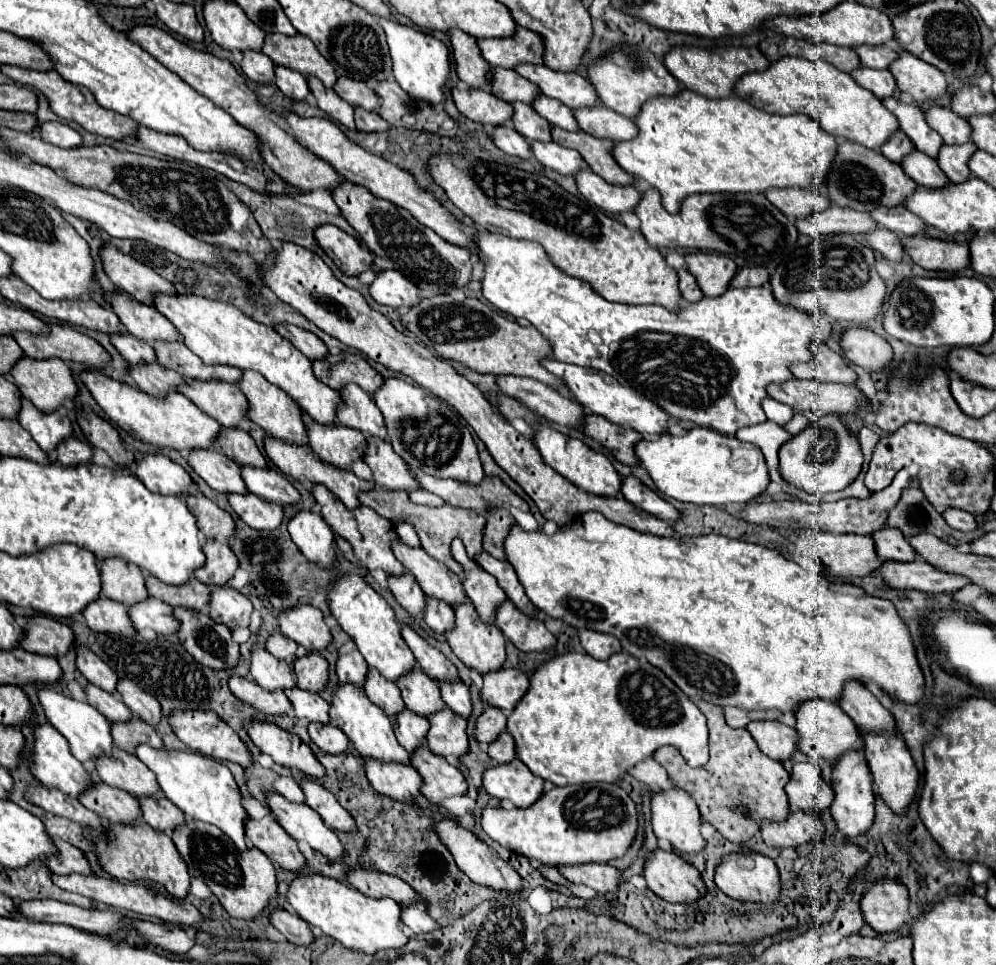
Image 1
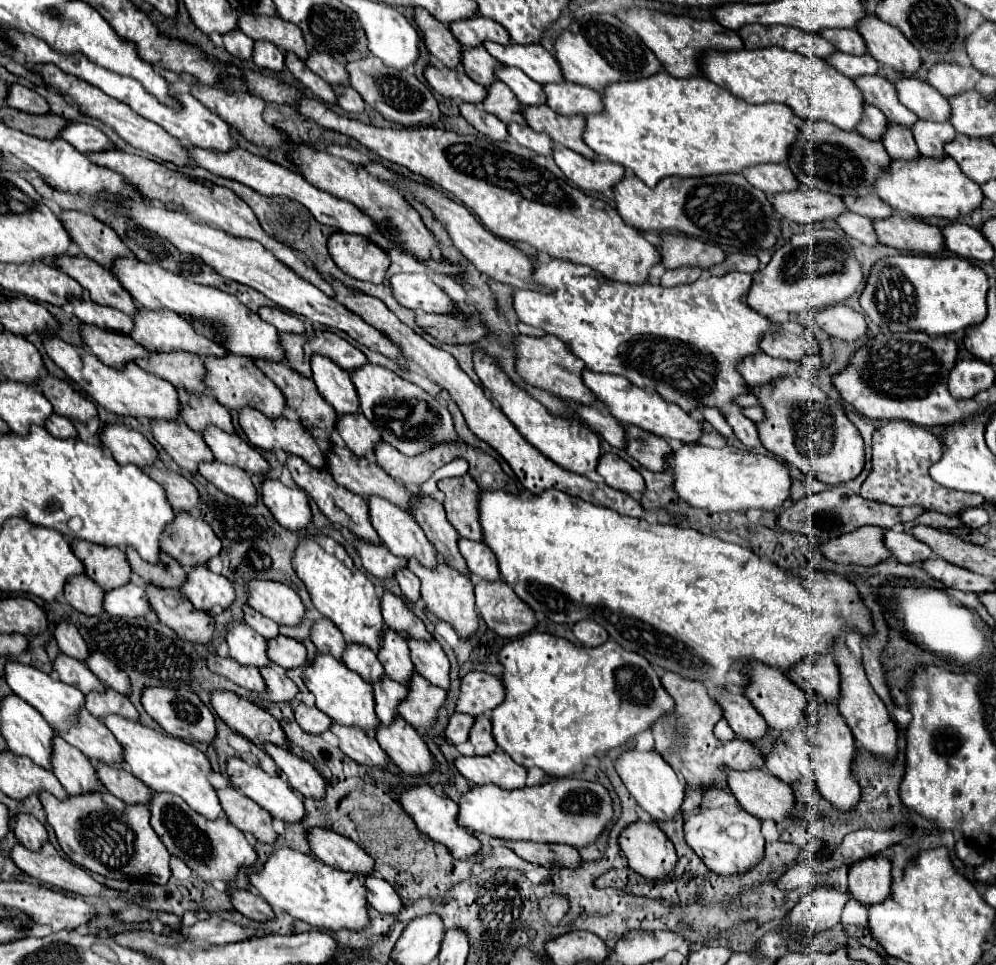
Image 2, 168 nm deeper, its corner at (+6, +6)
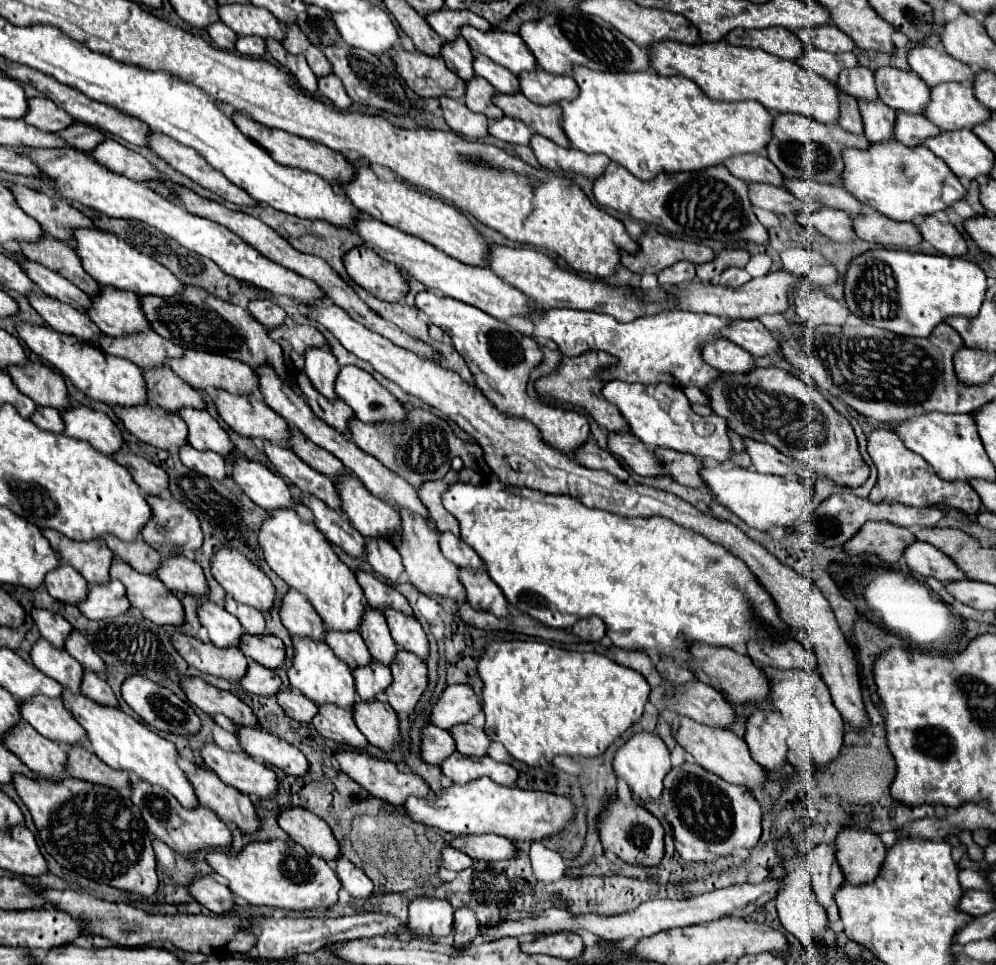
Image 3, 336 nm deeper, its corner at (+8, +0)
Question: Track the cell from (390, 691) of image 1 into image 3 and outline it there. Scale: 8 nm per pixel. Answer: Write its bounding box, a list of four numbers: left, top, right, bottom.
[325,631,371,669]

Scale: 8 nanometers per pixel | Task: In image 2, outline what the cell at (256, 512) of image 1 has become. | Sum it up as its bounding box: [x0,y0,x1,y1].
[199,461,257,503]

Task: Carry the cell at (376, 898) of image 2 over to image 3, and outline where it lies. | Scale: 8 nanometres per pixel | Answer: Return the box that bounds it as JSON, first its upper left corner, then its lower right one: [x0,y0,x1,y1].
[337,857,373,901]

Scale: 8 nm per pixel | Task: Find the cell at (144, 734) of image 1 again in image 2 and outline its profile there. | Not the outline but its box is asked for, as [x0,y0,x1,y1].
[85,687,137,719]

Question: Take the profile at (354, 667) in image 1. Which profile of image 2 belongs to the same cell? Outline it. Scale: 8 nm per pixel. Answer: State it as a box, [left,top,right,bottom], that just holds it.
[309,617,345,659]

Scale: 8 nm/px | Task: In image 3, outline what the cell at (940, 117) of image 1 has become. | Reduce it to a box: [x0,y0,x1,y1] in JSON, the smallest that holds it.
[875,67,929,115]

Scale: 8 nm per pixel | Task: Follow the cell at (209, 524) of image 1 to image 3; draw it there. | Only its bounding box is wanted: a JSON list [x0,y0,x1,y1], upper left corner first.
[113,451,171,499]

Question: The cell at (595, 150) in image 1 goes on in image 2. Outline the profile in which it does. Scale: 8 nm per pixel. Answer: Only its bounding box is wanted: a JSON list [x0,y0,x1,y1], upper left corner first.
[521,105,595,157]

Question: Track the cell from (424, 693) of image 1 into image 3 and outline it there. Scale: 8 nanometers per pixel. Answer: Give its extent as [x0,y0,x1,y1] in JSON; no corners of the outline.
[359,607,399,667]

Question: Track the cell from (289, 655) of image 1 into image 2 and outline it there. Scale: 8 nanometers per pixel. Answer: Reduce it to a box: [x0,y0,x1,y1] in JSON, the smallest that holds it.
[243,605,279,639]

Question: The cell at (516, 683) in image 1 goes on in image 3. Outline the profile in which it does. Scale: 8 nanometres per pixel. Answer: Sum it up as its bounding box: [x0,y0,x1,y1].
[431,685,481,729]

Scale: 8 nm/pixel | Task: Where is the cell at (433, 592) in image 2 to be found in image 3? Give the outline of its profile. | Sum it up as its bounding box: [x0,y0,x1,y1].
[397,511,467,603]

